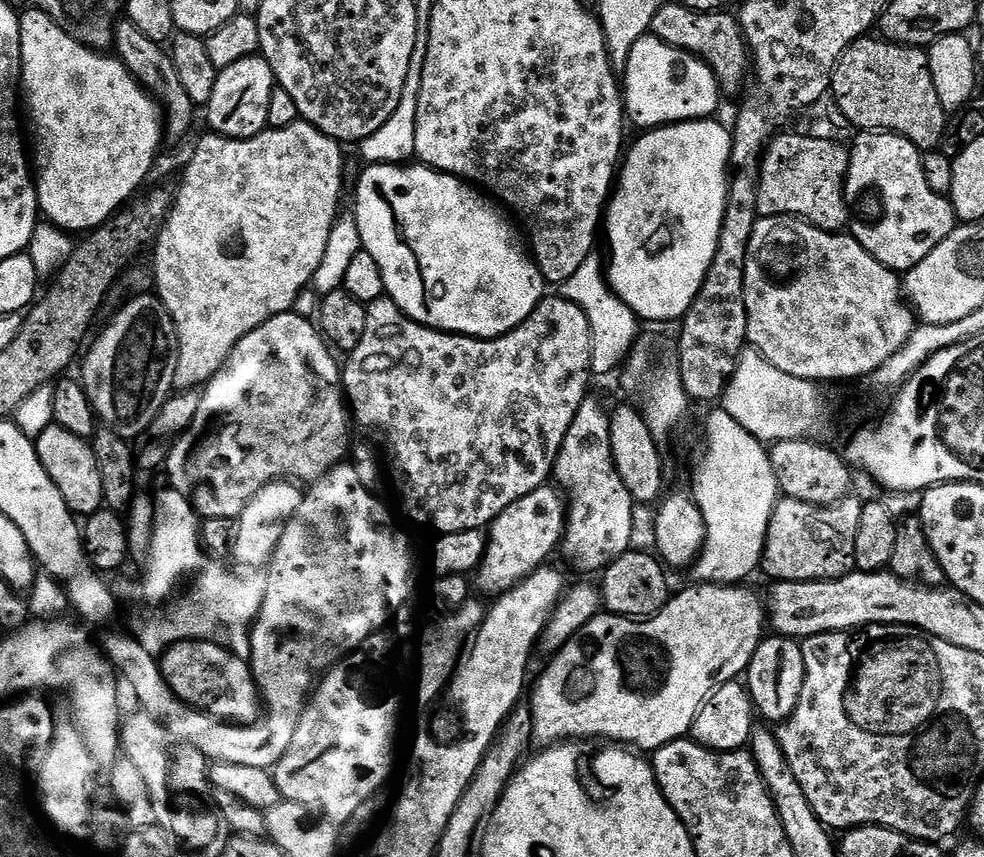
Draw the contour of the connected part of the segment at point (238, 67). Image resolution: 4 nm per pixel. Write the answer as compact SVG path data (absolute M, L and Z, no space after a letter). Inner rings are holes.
M262 54L242 58L234 66L226 66L216 73L214 94L206 106L208 124L217 136L228 136L231 140L249 140L268 128L270 94L277 88L276 76L270 62Z

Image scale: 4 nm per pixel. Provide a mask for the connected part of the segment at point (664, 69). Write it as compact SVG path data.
M657 36L638 38L622 69L624 110L640 130L683 124L686 120L707 120L720 104L722 89L712 68L691 52L684 52Z

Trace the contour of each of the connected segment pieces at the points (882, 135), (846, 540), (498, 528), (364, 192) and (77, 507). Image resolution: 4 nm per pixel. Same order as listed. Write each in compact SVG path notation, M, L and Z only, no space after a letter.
M864 130L857 136L860 137L850 144L848 181L844 183L851 213L850 235L878 262L897 274L906 274L958 227L956 212L948 196L939 196L930 190L924 174L921 149L908 139L883 130Z
M849 494L835 504L811 504L781 498L770 518L764 543L763 571L777 572L780 580L837 580L856 568L854 542L858 538L861 501Z
M545 486L526 494L514 502L490 525L490 543L482 561L484 580L496 591L503 594L520 581L527 579L545 563L552 551L557 551L564 535L566 504L560 501L561 493L555 487Z
M416 162L409 164L369 163L364 169L366 169L365 172L361 174L360 181L356 184L356 205L354 205L358 230L361 232L362 248L374 258L374 262L378 262L378 270L382 270L384 275L385 293L409 318L424 324L427 328L439 328L441 332L451 332L457 336L476 336L480 340L492 340L495 336L505 336L506 333L513 332L519 324L526 322L526 318L530 318L530 314L546 296L544 275L540 273L540 267L536 264L531 251L526 247L517 225L515 223L512 225L499 212L501 209L483 191L477 190L471 183L461 180L459 176L450 176L447 172L437 172L435 168L421 166Z
M59 426L42 430L42 434L35 437L34 443L46 474L50 474L54 486L58 486L58 494L62 494L69 510L80 518L87 518L93 512L101 511L104 504L102 478L98 474L91 443L85 437Z

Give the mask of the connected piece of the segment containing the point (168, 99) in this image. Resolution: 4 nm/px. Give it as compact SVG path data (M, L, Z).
M124 18L117 23L116 39L114 41L115 55L130 70L130 74L136 77L145 88L149 89L153 97L158 98L166 113L166 132L172 136L184 136L188 127L192 124L192 111L194 105L192 99L182 90L182 82L178 78L178 70L174 70L174 62L169 49L164 44L154 42L138 30L131 20Z

